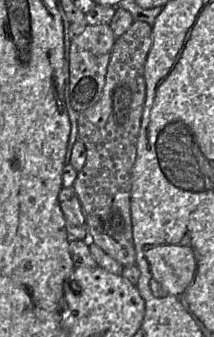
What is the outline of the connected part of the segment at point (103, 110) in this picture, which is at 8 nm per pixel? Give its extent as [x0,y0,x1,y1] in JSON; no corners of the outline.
[73,21,153,267]

